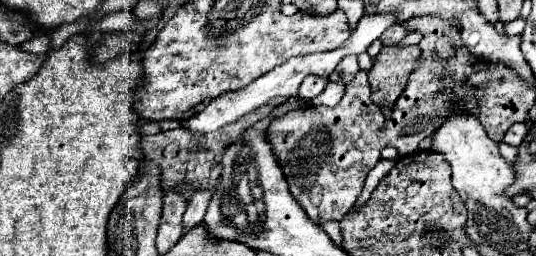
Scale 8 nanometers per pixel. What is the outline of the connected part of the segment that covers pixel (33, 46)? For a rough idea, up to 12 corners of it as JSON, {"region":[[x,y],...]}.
{"region":[[37,35],[19,47],[27,53],[47,53],[49,35]]}

